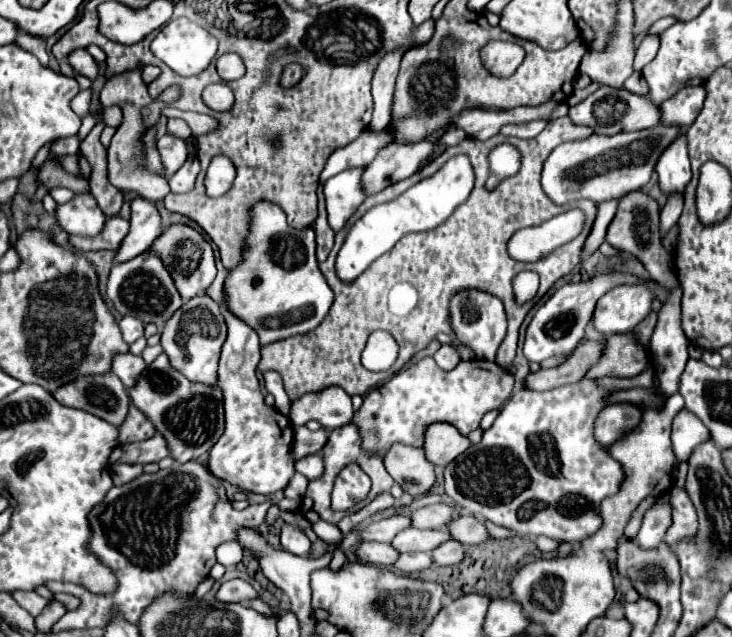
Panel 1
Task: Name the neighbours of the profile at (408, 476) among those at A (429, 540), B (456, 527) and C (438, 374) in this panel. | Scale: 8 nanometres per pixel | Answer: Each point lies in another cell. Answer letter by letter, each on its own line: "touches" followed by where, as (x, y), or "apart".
A: apart
B: apart
C: touches (401, 443)

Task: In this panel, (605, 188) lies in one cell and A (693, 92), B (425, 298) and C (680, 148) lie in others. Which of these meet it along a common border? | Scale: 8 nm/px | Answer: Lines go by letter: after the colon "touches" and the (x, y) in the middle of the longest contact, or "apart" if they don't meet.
A: touches (673, 124)
B: touches (543, 166)
C: touches (664, 151)

